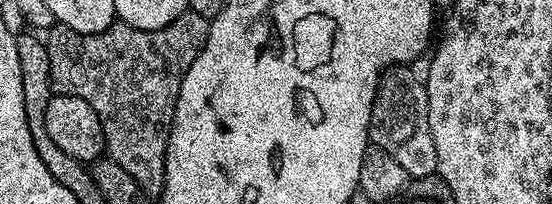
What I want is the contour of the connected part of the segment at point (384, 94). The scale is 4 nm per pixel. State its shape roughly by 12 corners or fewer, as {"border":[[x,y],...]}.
{"border":[[382,73],[370,143],[410,179],[437,174],[424,77]]}

